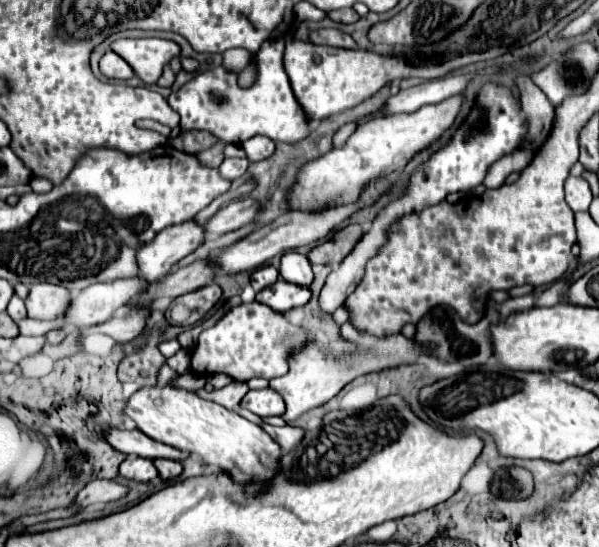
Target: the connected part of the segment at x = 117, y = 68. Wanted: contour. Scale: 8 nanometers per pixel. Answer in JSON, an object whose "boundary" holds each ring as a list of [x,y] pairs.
{"boundary":[[[107,51],[101,61],[99,61],[99,67],[101,67],[101,73],[105,77],[111,77],[111,79],[131,79],[135,73],[133,69],[113,51]]]}

